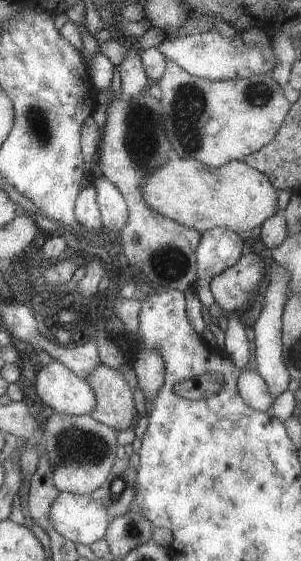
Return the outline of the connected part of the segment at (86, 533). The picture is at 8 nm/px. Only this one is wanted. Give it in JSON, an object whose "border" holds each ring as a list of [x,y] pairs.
{"border":[[[61,492],[51,505],[51,520],[53,526],[74,543],[92,545],[98,539],[104,539],[111,526],[111,517],[103,501],[98,501],[92,494],[78,495],[72,492]]]}

